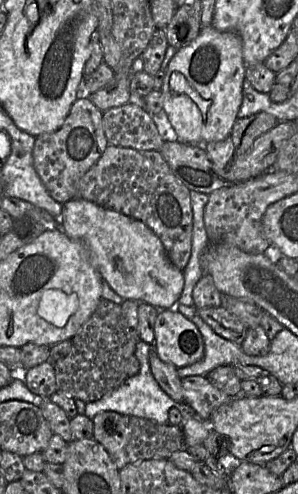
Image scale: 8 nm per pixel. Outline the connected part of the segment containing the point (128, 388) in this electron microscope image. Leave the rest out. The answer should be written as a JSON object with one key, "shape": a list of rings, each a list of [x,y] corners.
{"shape":[[[139,341],[136,345],[134,357],[138,359],[140,364],[139,372],[128,377],[125,382],[112,392],[106,394],[100,400],[84,404],[84,412],[86,417],[92,419],[98,413],[106,411],[114,411],[124,415],[132,415],[140,418],[152,420],[159,424],[169,424],[168,413],[171,408],[178,409],[183,419],[189,419],[187,409],[192,409],[186,403],[177,402],[164,392],[150,371],[149,356],[152,346],[146,342]]]}

